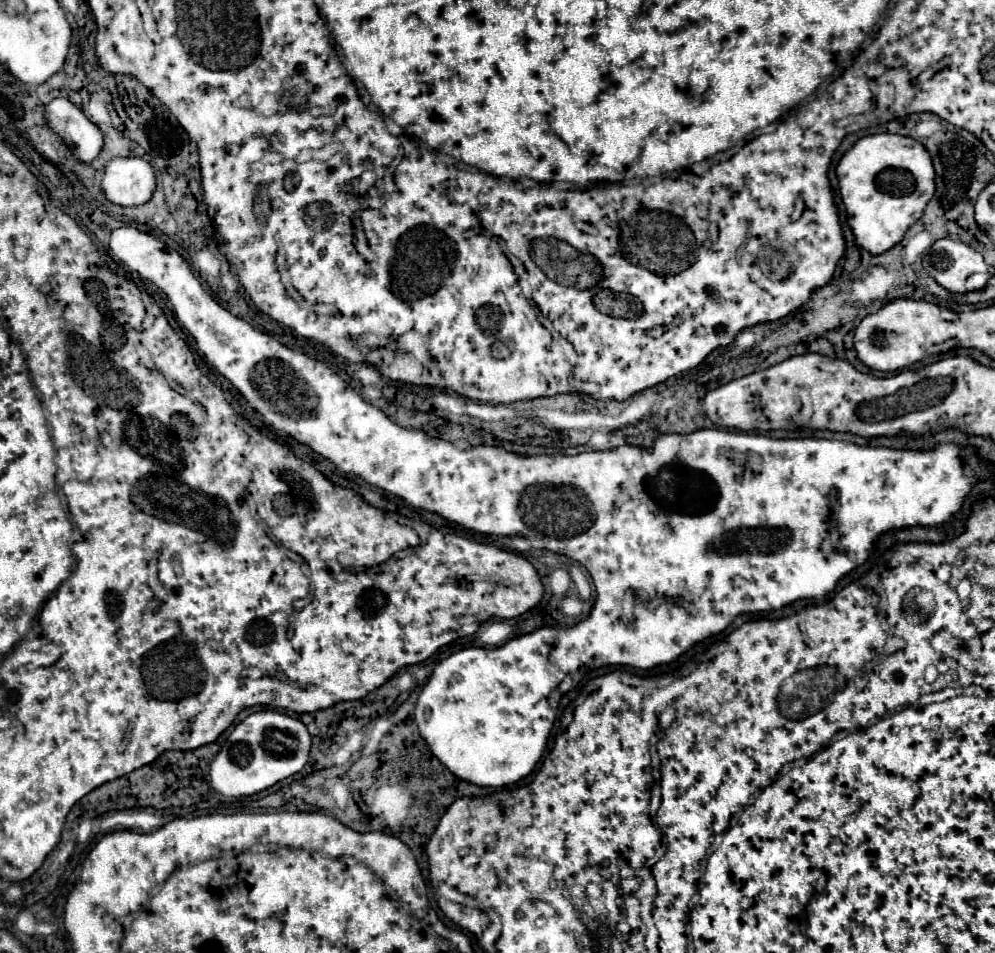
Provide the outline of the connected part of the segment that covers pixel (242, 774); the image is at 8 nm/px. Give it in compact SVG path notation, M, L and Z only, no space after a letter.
M276 710L250 714L232 730L222 750L212 760L210 786L222 796L230 798L258 794L276 782L300 772L308 762L308 752L310 734L300 720Z

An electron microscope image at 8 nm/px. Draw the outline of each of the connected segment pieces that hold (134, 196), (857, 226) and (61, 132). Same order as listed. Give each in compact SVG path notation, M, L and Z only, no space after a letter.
M116 158L116 172L112 172L112 180L102 180L106 198L118 206L142 206L152 198L154 188L154 170L142 158Z
M900 134L864 136L842 156L836 176L856 244L872 254L882 254L896 246L906 230L920 220L936 192L936 174L928 150L918 140Z
M52 100L46 106L46 124L70 146L80 162L92 162L102 150L102 132L78 106L68 100Z

